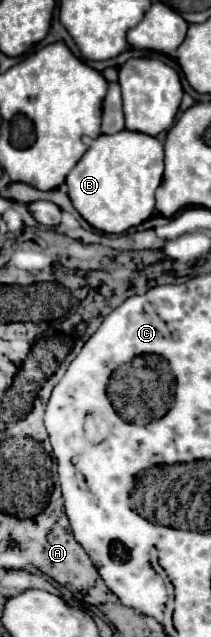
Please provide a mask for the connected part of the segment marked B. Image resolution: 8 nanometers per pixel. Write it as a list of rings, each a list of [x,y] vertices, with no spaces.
[[[140,132],[98,136],[66,178],[68,196],[80,216],[100,232],[122,234],[154,214],[154,192],[162,182],[164,146]]]

